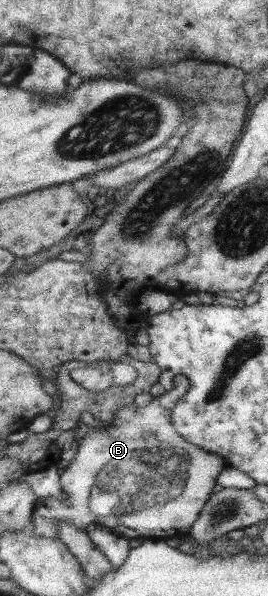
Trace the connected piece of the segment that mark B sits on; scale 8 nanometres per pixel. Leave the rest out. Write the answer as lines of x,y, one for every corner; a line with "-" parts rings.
176,376
174,387
153,397
146,406
138,407
132,403
120,407
113,423
102,423
106,432
91,428
79,441
73,463
60,475
61,486
68,493
68,498
63,501
47,496
37,500
32,522
34,535
62,539
55,529
56,521
66,521
83,530
94,523
106,526
113,533
129,539
160,539
187,535
191,526
199,519
207,499
211,497
217,485
217,477
227,466
224,457
189,443
173,425
173,408
186,396
190,385
188,376

